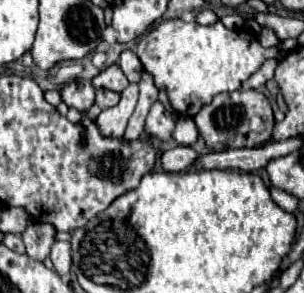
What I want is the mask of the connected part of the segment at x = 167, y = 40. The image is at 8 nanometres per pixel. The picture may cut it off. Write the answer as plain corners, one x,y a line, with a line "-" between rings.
168,19
164,23
160,23
152,33
146,33
140,43
136,45
136,55
144,67
144,71
148,71
154,79
154,85
158,89
166,89
170,105
184,117
192,117
196,115
196,111
200,111
202,105
210,103
214,95
224,93
224,91
236,91
240,89
240,85
252,75
256,73
262,63
270,57
284,57
284,53
280,53
276,47
264,49
256,35
252,35
250,31
244,29
226,29
220,21
214,25
198,25
196,21
182,21
182,19

